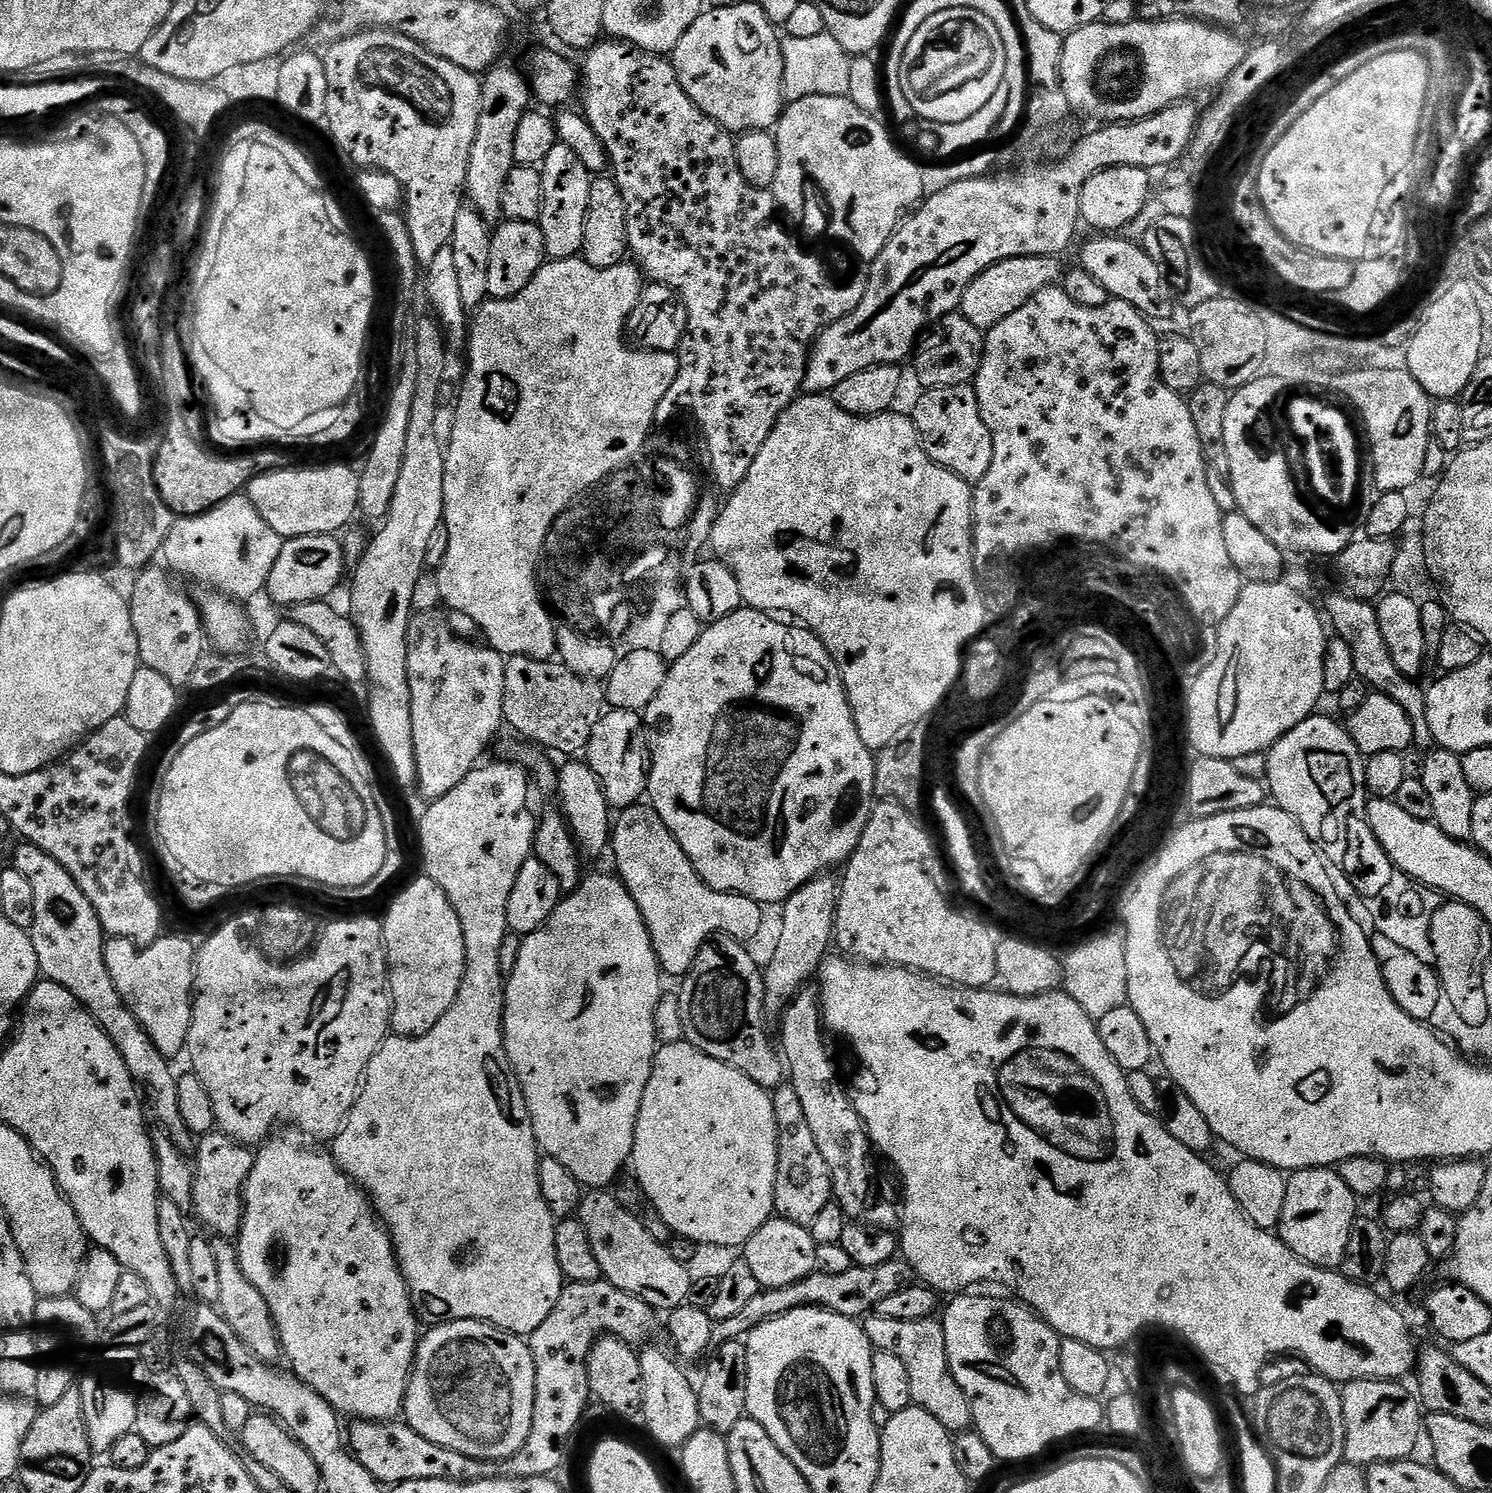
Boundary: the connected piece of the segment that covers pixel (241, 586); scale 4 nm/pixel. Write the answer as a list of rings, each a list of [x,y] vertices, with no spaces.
[[[241,494],[231,496],[201,516],[176,518],[165,538],[162,559],[177,577],[197,580],[205,584],[205,589],[245,602],[267,589],[270,570],[274,570],[274,562],[278,562],[283,545],[284,540],[266,526],[262,514],[254,510],[247,495]]]

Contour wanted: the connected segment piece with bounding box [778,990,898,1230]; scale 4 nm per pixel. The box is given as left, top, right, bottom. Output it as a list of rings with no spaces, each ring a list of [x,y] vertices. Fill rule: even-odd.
[[[808,991],[797,993],[778,1020],[778,1044],[786,1061],[791,1086],[798,1090],[802,1110],[806,1110],[806,1122],[810,1122],[818,1150],[822,1150],[822,1158],[826,1158],[826,1166],[830,1166],[835,1203],[842,1206],[849,1221],[880,1230],[895,1229],[898,1224],[897,1205],[895,1208],[890,1201],[880,1197],[880,1188],[875,1184],[876,1164],[872,1161],[874,1149],[872,1139],[868,1137],[868,1127],[858,1114],[853,1097],[848,1097],[847,1090],[836,1081],[836,1064],[828,1053],[829,1037],[822,1019],[820,997],[815,991]]]

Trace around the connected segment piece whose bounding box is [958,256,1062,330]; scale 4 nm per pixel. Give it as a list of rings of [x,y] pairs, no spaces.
[[[1019,256],[998,262],[990,266],[966,290],[966,294],[960,300],[959,312],[974,326],[987,330],[998,326],[1002,318],[1014,314],[1034,294],[1038,294],[1044,288],[1053,287],[1061,279],[1061,261],[1054,256]]]

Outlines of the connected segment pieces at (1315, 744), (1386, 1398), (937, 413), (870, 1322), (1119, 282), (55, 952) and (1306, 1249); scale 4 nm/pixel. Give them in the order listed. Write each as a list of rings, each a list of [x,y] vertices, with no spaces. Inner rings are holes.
[[[1307,716],[1294,730],[1268,749],[1266,788],[1274,799],[1275,807],[1290,814],[1302,826],[1306,838],[1316,845],[1322,842],[1324,830],[1346,830],[1346,838],[1362,838],[1362,876],[1374,872],[1390,876],[1397,867],[1376,841],[1373,825],[1366,819],[1370,793],[1366,786],[1365,755],[1358,750],[1347,727],[1328,716]],[[1358,830],[1360,832],[1352,832]]]
[[[1352,1380],[1343,1385],[1342,1418],[1346,1426],[1344,1460],[1367,1469],[1369,1464],[1406,1460],[1422,1440],[1422,1405],[1395,1380]]]
[[[972,384],[927,389],[910,419],[918,430],[921,446],[932,461],[965,480],[969,486],[975,486],[986,475],[986,470],[990,470],[994,442],[990,430],[986,430],[986,422],[982,422],[982,410],[978,410],[978,398]]]
[[[869,1314],[863,1317],[862,1323],[864,1333],[870,1338],[875,1351],[890,1350],[890,1354],[895,1354],[906,1365],[915,1407],[926,1410],[926,1414],[934,1414],[934,1418],[938,1418],[938,1422],[942,1422],[942,1426],[946,1426],[946,1430],[953,1434],[967,1432],[973,1427],[970,1402],[948,1365],[946,1334],[939,1319],[902,1322],[898,1318]]]
[[[1100,234],[1095,238],[1097,240],[1085,242],[1084,249],[1080,252],[1080,260],[1078,260],[1079,267],[1084,268],[1086,274],[1094,274],[1094,278],[1098,278],[1098,282],[1102,282],[1102,286],[1106,286],[1111,299],[1124,300],[1130,306],[1137,308],[1149,321],[1170,319],[1175,314],[1176,308],[1178,309],[1178,297],[1171,282],[1168,281],[1167,275],[1158,266],[1158,262],[1154,262],[1154,258],[1150,258],[1148,251],[1135,239],[1119,240],[1121,237],[1116,234]]]
[[[27,842],[17,843],[15,848],[11,853],[11,867],[16,868],[18,874],[23,874],[29,880],[34,893],[34,922],[30,935],[34,950],[38,954],[41,977],[53,980],[58,986],[66,986],[66,990],[70,990],[70,994],[74,994],[74,998],[82,1002],[82,1006],[92,1015],[94,1022],[98,1022],[110,1042],[118,1046],[118,1054],[122,1054],[122,1062],[126,1062],[126,1070],[130,1070],[132,1079],[141,1089],[146,1090],[151,1115],[153,1112],[160,1123],[159,1131],[167,1136],[170,1142],[174,1142],[180,1152],[195,1153],[197,1137],[186,1128],[178,1110],[177,1073],[172,1073],[172,1068],[168,1065],[171,1064],[169,1057],[163,1056],[158,1046],[150,1042],[146,1030],[118,994],[110,978],[110,970],[106,970],[106,933],[94,906],[90,906],[90,898],[82,894],[78,882],[70,878],[66,866],[62,866],[62,862],[54,862],[54,858],[46,854],[46,850],[38,850],[38,846]]]
[[[1307,1168],[1288,1176],[1286,1206],[1282,1206],[1282,1218],[1278,1235],[1282,1243],[1302,1262],[1315,1268],[1339,1269],[1346,1254],[1346,1242],[1350,1242],[1350,1230],[1358,1215],[1358,1197],[1342,1182],[1339,1171],[1332,1168]]]

